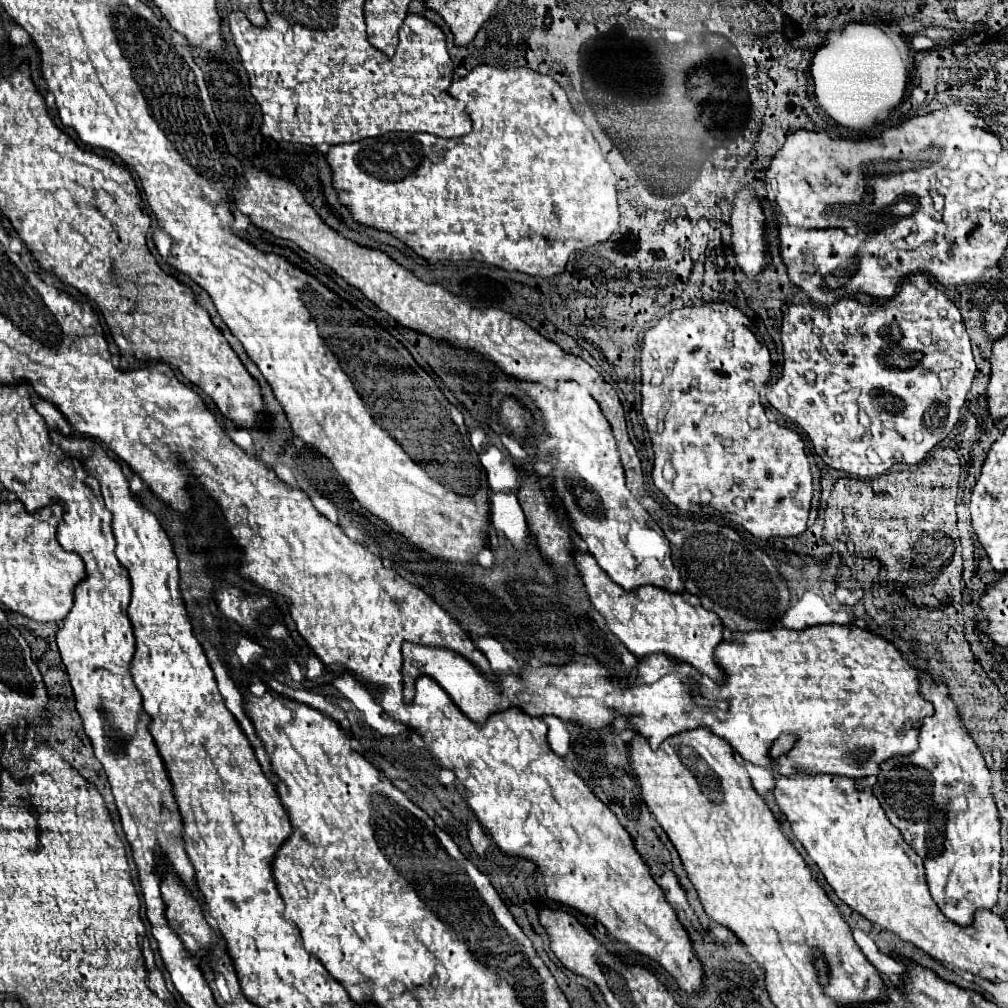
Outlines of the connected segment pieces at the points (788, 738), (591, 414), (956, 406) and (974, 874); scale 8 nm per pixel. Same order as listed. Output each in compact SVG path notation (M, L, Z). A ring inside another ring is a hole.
M782 734L780 738L776 738L776 740L772 742L772 746L770 746L770 756L774 756L774 760L776 760L776 758L780 758L782 754L788 754L788 752L794 748L794 744L796 744L796 736L794 736L794 734Z
M522 382L522 392L532 396L542 410L548 430L546 436L558 438L558 446L552 448L552 458L556 460L550 474L552 486L574 530L588 544L590 554L602 570L626 592L634 592L644 584L684 592L680 572L672 564L668 538L626 488L616 438L596 400L574 382L560 384L556 392Z
M910 274L910 276L906 276L904 282L902 282L902 286L900 286L900 292L898 292L894 298L890 298L888 302L884 302L884 306L880 306L880 304L864 306L864 304L858 304L856 300L840 300L838 304L834 304L834 308L816 308L816 306L812 306L812 304L794 304L794 306L790 306L790 308L786 310L786 314L784 314L784 318L782 318L782 346L784 346L784 348L782 348L782 352L784 352L782 376L780 376L780 380L770 388L770 392L766 394L766 400L768 400L778 412L782 412L782 414L788 416L790 420L794 420L794 422L810 436L812 446L814 446L814 452L816 452L830 468L842 470L842 472L852 474L852 476L856 476L856 478L876 478L876 476L888 472L894 464L918 464L938 442L942 442L944 438L948 438L948 434L952 432L952 428L954 428L956 422L960 420L960 410L962 410L962 406L964 406L964 402L966 402L966 394L968 394L968 390L970 390L970 384L972 384L972 380L974 380L974 370L976 370L974 356L972 356L972 350L970 350L970 338L968 338L968 334L962 322L960 310L954 306L954 302L948 300L946 294L942 294L940 290L936 290L936 288L930 284L930 280L928 280L926 274Z
M920 672L920 692L934 704L936 712L932 718L924 718L918 736L918 750L914 754L898 756L882 764L878 784L874 786L874 796L880 800L890 822L894 822L902 832L904 840L924 860L930 892L942 914L958 926L970 926L976 910L996 908L1000 892L1000 816L990 794L992 778L980 750L962 726L956 706L952 700L948 700L948 688L944 684L932 686L928 682L928 674Z

